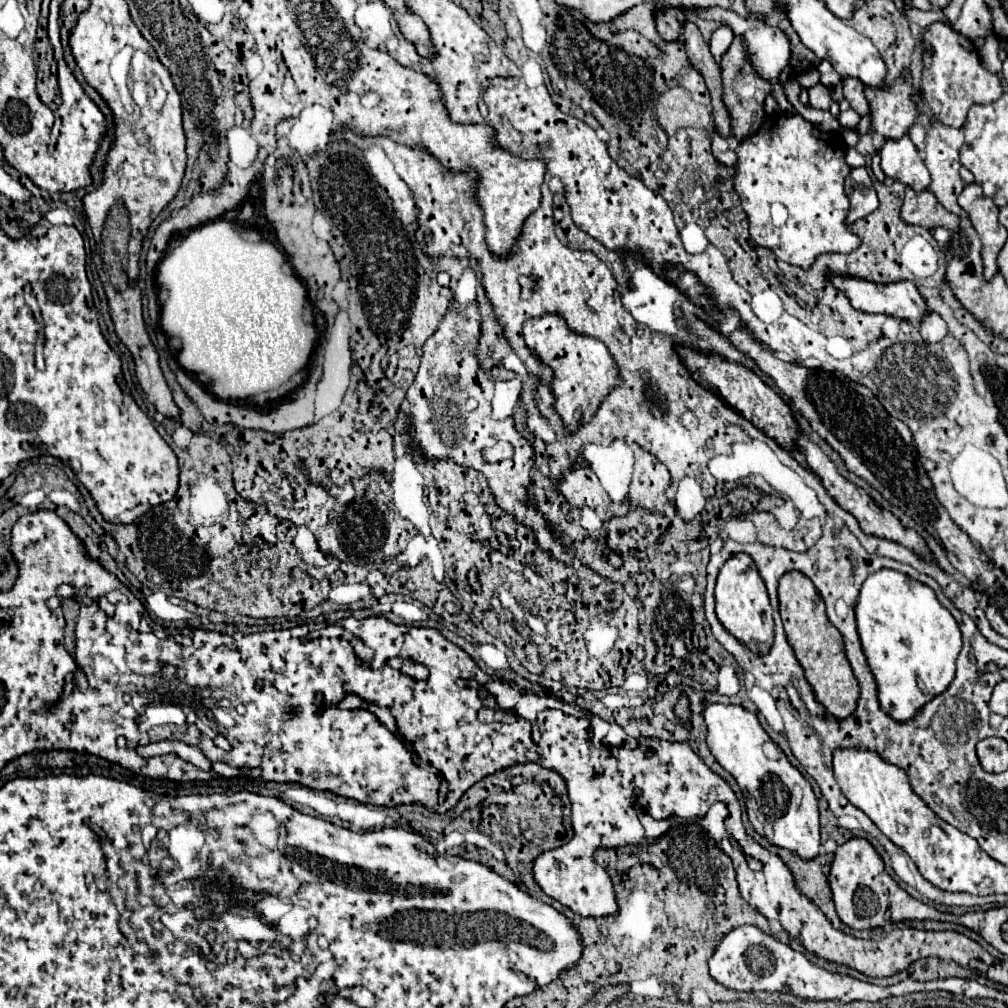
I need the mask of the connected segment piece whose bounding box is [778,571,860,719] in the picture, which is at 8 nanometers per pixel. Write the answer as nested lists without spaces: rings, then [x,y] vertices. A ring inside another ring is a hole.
[[[792,571],[780,579],[778,599],[780,599],[780,617],[784,623],[788,643],[794,649],[796,659],[804,669],[806,681],[812,687],[816,701],[824,705],[830,717],[846,719],[848,715],[856,711],[860,689],[858,689],[856,677],[852,675],[850,663],[844,655],[842,635],[828,621],[822,597],[818,595],[816,587],[812,585],[812,581],[806,575]]]

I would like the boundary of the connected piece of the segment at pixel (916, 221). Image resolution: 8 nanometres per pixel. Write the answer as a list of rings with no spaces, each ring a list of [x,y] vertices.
[[[906,187],[906,197],[902,203],[900,217],[906,225],[920,225],[924,229],[934,229],[934,227],[958,229],[960,225],[960,219],[948,213],[930,191],[916,193],[910,187]]]

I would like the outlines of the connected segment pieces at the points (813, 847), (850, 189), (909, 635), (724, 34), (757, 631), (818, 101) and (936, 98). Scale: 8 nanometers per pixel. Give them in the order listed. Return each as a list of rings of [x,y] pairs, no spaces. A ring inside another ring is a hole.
[[[708,705],[704,711],[704,719],[706,719],[706,727],[708,727],[708,735],[706,735],[706,743],[712,751],[712,755],[716,757],[716,761],[732,773],[732,777],[736,779],[738,787],[746,793],[746,813],[748,819],[752,823],[752,827],[756,829],[756,833],[760,833],[762,837],[768,839],[768,843],[788,849],[790,853],[794,853],[796,857],[800,857],[802,861],[812,861],[814,857],[818,857],[818,847],[820,847],[820,831],[818,831],[818,803],[814,797],[814,791],[810,787],[810,783],[804,779],[804,775],[794,769],[788,761],[788,757],[784,753],[780,753],[780,757],[768,759],[762,751],[762,745],[770,739],[768,733],[762,729],[756,713],[746,711],[740,705]]]
[[[864,167],[852,169],[850,175],[846,177],[844,187],[850,199],[850,211],[848,211],[846,223],[854,223],[856,219],[862,219],[874,209],[878,209],[878,197]]]
[[[892,569],[868,575],[856,603],[856,625],[878,687],[880,707],[892,719],[900,723],[914,719],[928,701],[952,683],[962,635],[956,619],[940,605],[930,587]]]
[[[720,25],[714,31],[714,35],[710,39],[710,51],[712,51],[712,55],[714,55],[716,61],[720,61],[720,57],[728,51],[732,39],[734,39],[734,33],[732,33],[732,29],[728,25]]]
[[[746,553],[732,555],[720,569],[716,581],[716,615],[724,629],[744,643],[752,653],[766,655],[774,643],[773,609],[768,601],[766,585],[758,575],[758,569]]]
[[[814,85],[814,87],[810,87],[810,89],[806,89],[808,91],[808,105],[810,107],[814,107],[814,109],[824,109],[824,111],[828,111],[830,109],[830,103],[832,103],[832,99],[830,99],[830,89],[828,87],[824,87],[824,85]]]
[[[932,23],[922,29],[922,75],[920,93],[924,103],[932,109],[934,117],[948,127],[962,129],[968,109],[974,103],[992,103],[1002,97],[1004,89],[996,73],[990,73],[978,55],[978,49],[970,39],[956,33],[950,25]]]

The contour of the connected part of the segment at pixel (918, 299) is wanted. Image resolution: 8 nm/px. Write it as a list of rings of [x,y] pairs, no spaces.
[[[830,275],[830,281],[840,293],[844,293],[848,297],[850,305],[860,313],[882,313],[882,315],[890,315],[890,317],[896,317],[896,319],[920,321],[924,311],[926,311],[926,303],[924,303],[920,291],[916,289],[916,285],[912,281],[874,283],[874,281],[868,281],[868,279],[848,277],[848,275]]]

